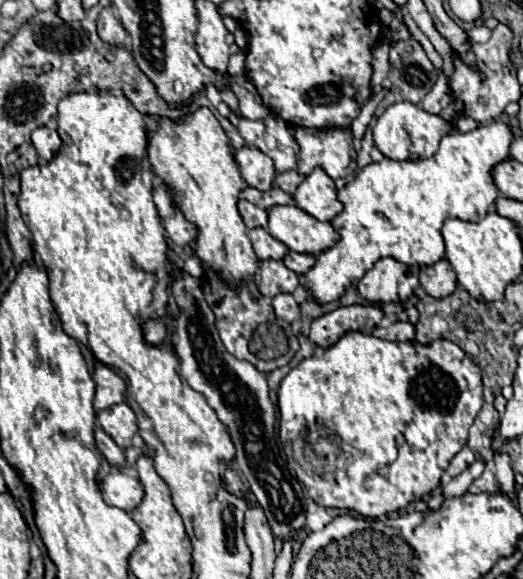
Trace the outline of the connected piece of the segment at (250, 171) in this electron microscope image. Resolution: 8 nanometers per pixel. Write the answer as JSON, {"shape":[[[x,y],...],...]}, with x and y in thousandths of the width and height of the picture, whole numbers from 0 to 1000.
{"shape":[[[461,254],[446,264],[449,282],[461,295],[461,306],[476,323],[491,323],[495,330],[514,330],[526,309],[522,275],[488,254]]]}

